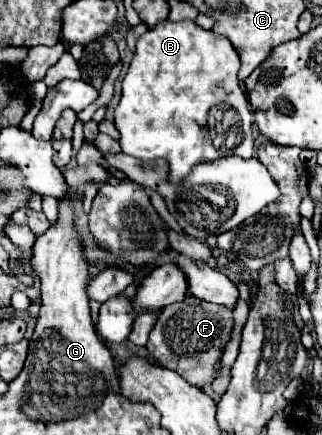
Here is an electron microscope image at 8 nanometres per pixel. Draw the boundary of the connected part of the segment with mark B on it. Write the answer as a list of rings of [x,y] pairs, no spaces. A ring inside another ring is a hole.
[[[162,20],[158,26],[142,34],[136,42],[128,74],[122,80],[120,104],[114,110],[114,124],[120,132],[122,152],[138,160],[168,160],[172,182],[180,182],[188,176],[192,166],[198,162],[210,162],[230,154],[252,158],[252,110],[248,110],[246,94],[238,82],[238,66],[240,62],[232,42],[228,38],[218,38],[212,30],[200,28],[194,20]]]

